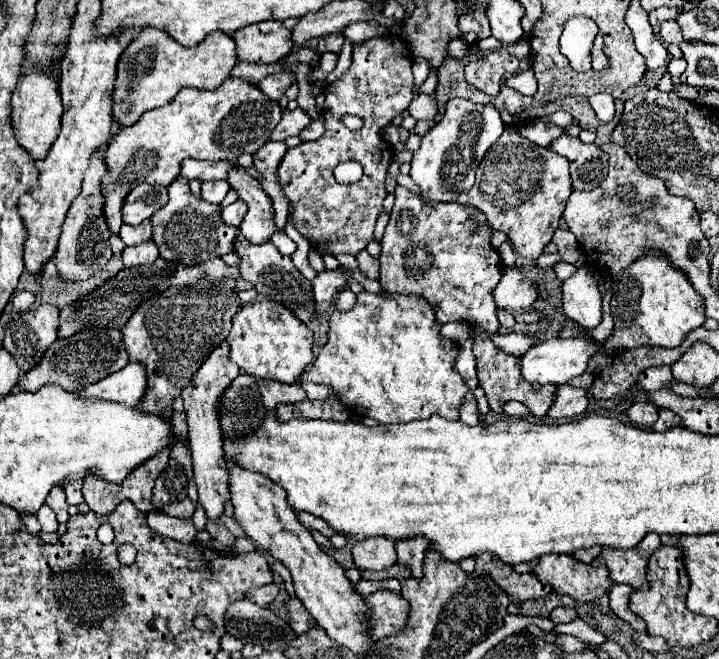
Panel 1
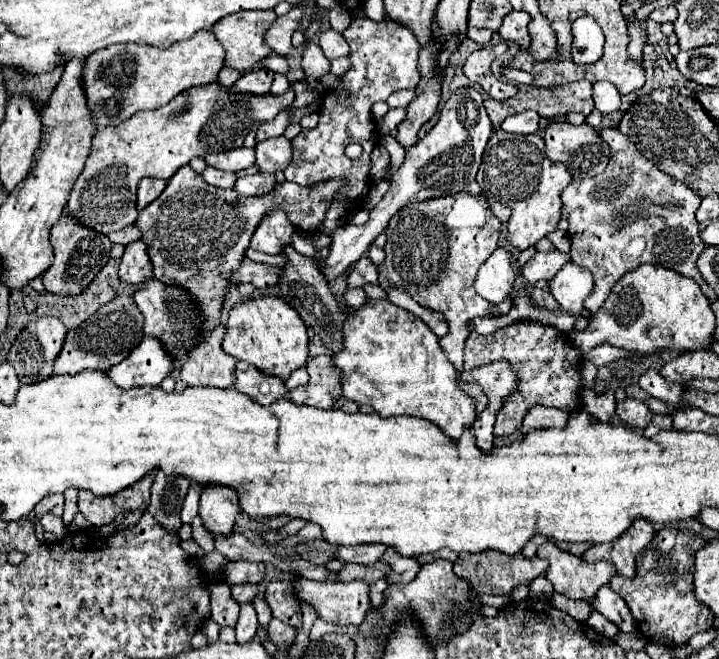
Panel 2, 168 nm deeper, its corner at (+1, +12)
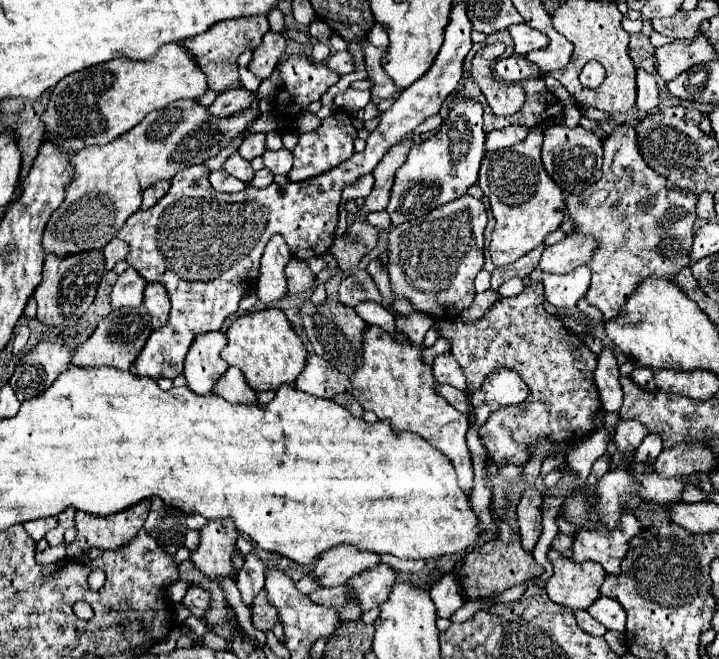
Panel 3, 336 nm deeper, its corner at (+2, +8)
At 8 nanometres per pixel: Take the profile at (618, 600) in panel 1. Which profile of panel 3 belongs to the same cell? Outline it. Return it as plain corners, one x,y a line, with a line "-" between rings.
601,596
599,600
595,600
587,612
599,620
607,630
615,630
615,632
625,632
625,612
623,606
607,596

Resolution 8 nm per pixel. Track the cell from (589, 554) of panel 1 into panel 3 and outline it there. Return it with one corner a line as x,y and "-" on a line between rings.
557,534
555,540
553,540
553,544
551,544
551,548
569,558
569,556
571,556
571,546
573,546
573,542
575,542
575,536
573,536
573,534

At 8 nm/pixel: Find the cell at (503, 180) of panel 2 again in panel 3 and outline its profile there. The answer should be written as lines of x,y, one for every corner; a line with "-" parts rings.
529,132
529,136
511,148
487,152
479,170
479,188
489,198
491,212
495,216
495,228
491,234
491,260
495,266
507,266
539,246
547,234
555,232
563,220
565,194
559,184
551,180
541,162
541,132

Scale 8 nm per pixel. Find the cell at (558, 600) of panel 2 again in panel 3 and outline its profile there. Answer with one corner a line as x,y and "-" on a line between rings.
577,610
577,612
575,612
575,618
577,618
579,628
585,630
587,634
591,634
591,636
603,636
603,634
607,632
593,616
589,616
585,610

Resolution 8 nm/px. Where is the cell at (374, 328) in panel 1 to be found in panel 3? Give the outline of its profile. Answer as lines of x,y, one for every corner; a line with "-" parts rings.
367,326
361,342
363,366
351,374
353,398
361,404
363,410
373,410
379,420
387,420
393,430
409,430
427,438
453,462
459,476
459,486
463,486
463,490
471,494
471,454
465,444
469,418
435,392
437,382
433,378
433,368
423,360
425,346
413,344
407,336
403,344
379,326

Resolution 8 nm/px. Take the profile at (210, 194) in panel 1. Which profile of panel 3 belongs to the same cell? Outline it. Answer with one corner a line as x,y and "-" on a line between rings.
223,170
211,172
211,174
209,174
209,182
211,182
211,186
213,186
217,192
229,192
229,194
231,194
231,192
239,192
239,190
245,188
245,182
233,178
231,174
227,174
227,172
223,172

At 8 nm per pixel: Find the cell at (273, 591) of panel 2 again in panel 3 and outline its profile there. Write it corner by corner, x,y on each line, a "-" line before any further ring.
261,590
255,600
253,600
253,616
251,616
253,624
257,630
271,630
277,622
279,622
279,616
275,612
275,608
269,604
267,600
267,590

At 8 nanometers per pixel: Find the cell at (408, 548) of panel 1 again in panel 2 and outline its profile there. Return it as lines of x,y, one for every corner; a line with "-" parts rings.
388,548
384,552
384,556
380,558
384,560
384,564
388,564
392,568
394,574
390,574
386,578
388,586
390,584
396,584
396,582
412,582
420,570
420,564
416,562
416,558
404,558
404,556
398,556
398,552
394,548

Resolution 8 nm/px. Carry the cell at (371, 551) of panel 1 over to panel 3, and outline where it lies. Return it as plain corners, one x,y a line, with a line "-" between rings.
339,544
319,556
313,574
321,582
321,586
343,586
349,578
375,566
379,560
379,554
359,552
349,544

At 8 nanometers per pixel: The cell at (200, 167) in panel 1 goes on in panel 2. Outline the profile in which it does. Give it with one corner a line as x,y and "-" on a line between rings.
242,146
242,148
220,152
220,154
208,154
206,162
208,162
208,166
214,166
218,170
240,172
240,170
254,165
256,156
254,156
254,148
244,148

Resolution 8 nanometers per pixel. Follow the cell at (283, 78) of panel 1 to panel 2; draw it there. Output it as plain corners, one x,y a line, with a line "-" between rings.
256,68
252,72
242,74
234,86
230,86
232,94
266,94
272,86
274,72
266,68

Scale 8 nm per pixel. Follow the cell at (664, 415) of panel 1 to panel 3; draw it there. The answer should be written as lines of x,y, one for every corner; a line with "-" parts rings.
651,432
651,434
641,442
641,446
635,450
633,458
635,458
635,460
639,460
639,462
653,464
653,462
657,460
657,456
659,456
659,452
661,452
661,450
663,450
663,440
661,440
661,436

